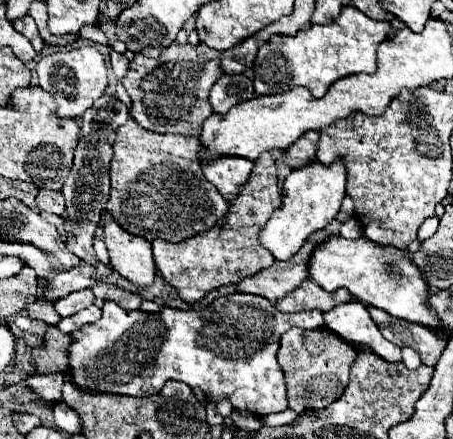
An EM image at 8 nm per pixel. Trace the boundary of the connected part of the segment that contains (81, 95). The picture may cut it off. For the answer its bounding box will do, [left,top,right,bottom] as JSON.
[36,46,108,118]

